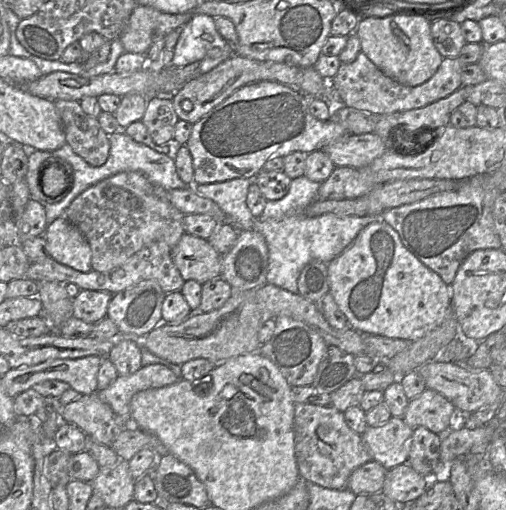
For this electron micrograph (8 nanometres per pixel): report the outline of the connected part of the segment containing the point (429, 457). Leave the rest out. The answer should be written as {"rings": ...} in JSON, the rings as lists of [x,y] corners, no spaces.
{"rings":[[[425,427],[413,428],[407,464],[420,475],[430,479],[440,462],[441,439],[442,435],[433,433]]]}

